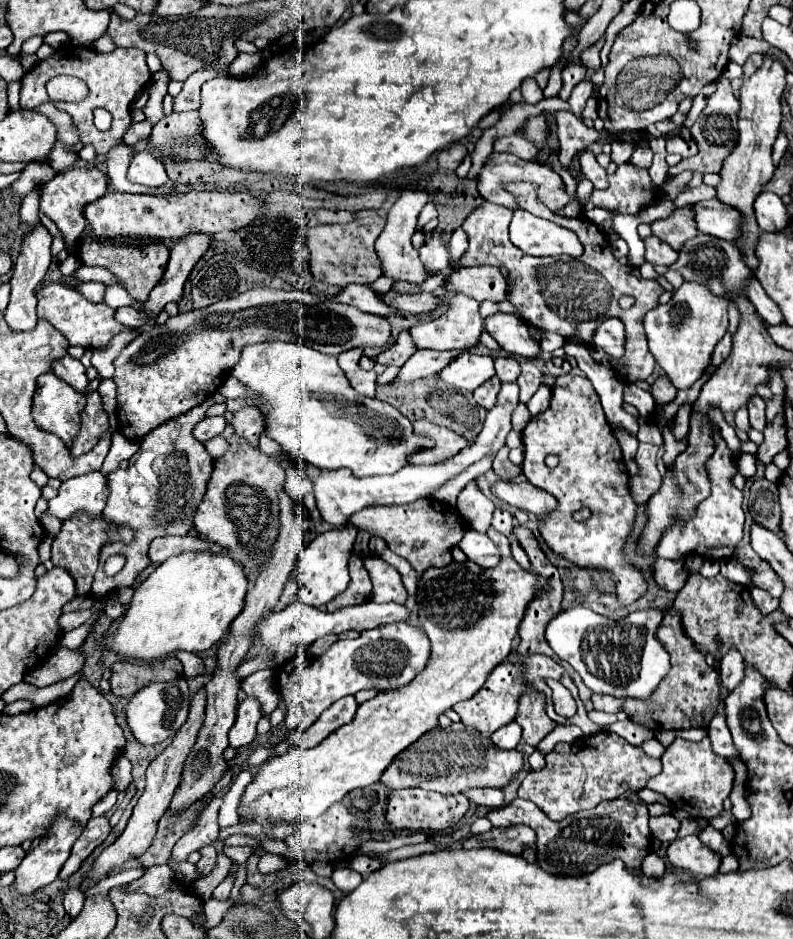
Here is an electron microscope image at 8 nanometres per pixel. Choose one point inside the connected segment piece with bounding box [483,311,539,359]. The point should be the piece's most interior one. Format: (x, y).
(506, 329)

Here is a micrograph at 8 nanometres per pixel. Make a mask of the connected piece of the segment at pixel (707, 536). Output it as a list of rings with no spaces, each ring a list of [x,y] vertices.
[[[713,433],[713,443],[715,443],[715,453],[705,463],[711,481],[711,495],[705,501],[701,501],[701,505],[697,505],[691,517],[675,517],[673,525],[665,529],[665,535],[661,535],[661,541],[657,545],[657,555],[661,555],[663,559],[673,559],[673,561],[681,559],[683,555],[697,553],[697,547],[703,547],[703,557],[717,561],[729,559],[733,557],[737,543],[743,539],[743,521],[745,521],[741,507],[743,493],[731,483],[737,473],[737,467],[733,463],[733,453],[727,447],[721,433]]]

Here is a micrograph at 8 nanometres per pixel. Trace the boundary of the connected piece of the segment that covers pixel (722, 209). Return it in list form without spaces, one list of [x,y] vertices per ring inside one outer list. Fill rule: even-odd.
[[[709,199],[709,201],[695,203],[691,209],[693,209],[693,217],[699,233],[705,233],[723,241],[733,241],[739,237],[741,215],[729,205],[723,205],[717,199]]]

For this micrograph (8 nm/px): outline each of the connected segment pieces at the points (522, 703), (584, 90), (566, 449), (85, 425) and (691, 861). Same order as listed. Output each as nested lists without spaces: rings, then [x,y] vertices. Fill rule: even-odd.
[[[535,691],[525,693],[519,699],[515,721],[523,729],[523,741],[531,747],[537,747],[539,741],[555,729],[555,721],[551,721],[545,713],[545,697]]]
[[[581,81],[581,83],[575,85],[575,89],[569,97],[569,105],[571,105],[575,115],[581,115],[581,111],[585,107],[587,99],[591,97],[591,93],[593,93],[593,81]]]
[[[569,373],[557,377],[549,409],[535,415],[521,435],[525,447],[523,475],[529,483],[557,499],[557,509],[539,521],[539,533],[549,549],[579,569],[611,573],[621,607],[641,599],[647,591],[647,581],[639,569],[627,563],[623,553],[625,539],[635,523],[637,503],[631,497],[629,473],[625,469],[621,449],[619,463],[615,459],[619,443],[611,433],[591,381]],[[547,455],[559,457],[559,465],[555,469],[543,469],[543,459]],[[581,507],[591,509],[591,517],[583,523],[571,517]]]
[[[97,391],[87,393],[87,405],[81,411],[81,429],[71,445],[71,455],[79,457],[93,449],[99,437],[109,429],[109,417],[103,409],[101,397]]]
[[[697,835],[673,841],[667,849],[667,857],[675,867],[691,871],[695,877],[711,877],[721,865],[721,855],[703,845]]]

